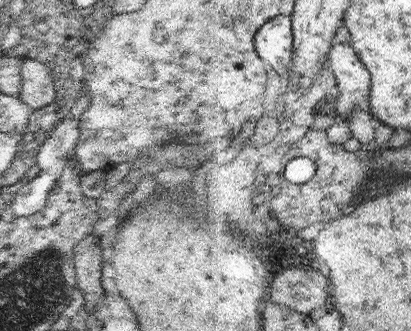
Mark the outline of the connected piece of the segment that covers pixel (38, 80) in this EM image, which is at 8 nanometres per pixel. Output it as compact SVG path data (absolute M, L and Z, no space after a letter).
M27 59L21 64L20 72L22 89L19 99L26 103L31 111L52 106L56 99L56 90L49 66L35 59Z

